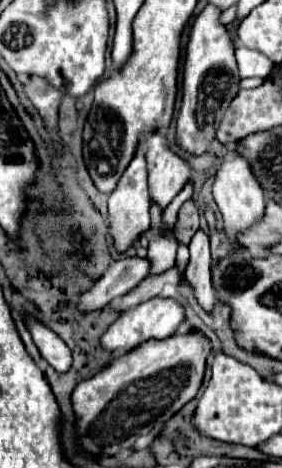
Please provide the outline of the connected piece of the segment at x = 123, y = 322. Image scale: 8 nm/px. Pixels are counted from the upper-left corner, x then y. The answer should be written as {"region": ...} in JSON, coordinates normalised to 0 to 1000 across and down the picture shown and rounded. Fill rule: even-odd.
{"region":[[[539,635],[518,647],[496,647],[454,665],[440,665],[411,682],[383,699],[383,707],[362,716],[362,741],[376,741],[383,750],[468,746],[518,724],[582,724],[582,720],[624,712],[638,690],[660,682],[652,665],[660,665],[660,652],[631,635]]]}

